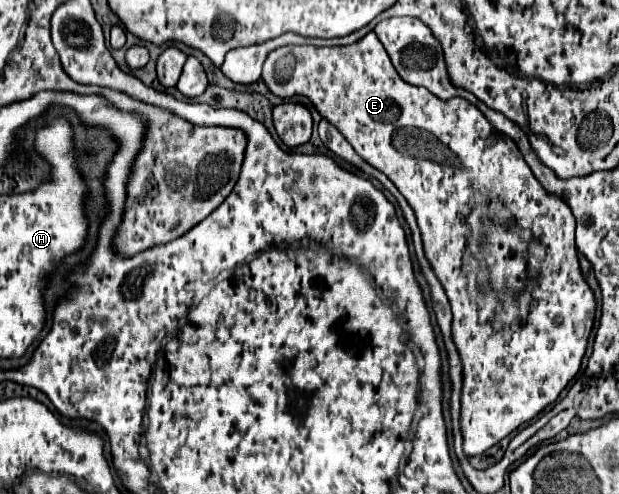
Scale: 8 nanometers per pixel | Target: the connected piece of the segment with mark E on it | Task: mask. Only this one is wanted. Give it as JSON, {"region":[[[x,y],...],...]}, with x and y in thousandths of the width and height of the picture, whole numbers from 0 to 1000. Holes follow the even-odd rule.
{"region":[[[603,63],[577,87],[557,95],[451,95],[438,103],[425,128],[425,164],[447,196],[499,196],[509,221],[557,273],[567,298],[593,330],[619,346],[667,419],[683,476],[687,516],[696,528],[706,565],[719,581],[732,626],[732,690],[748,731],[745,868],[751,917],[758,925],[784,917],[826,872],[868,844],[884,820],[897,816],[903,796],[916,783],[916,775],[932,759],[939,743],[939,727],[948,706],[948,682],[958,662],[961,609],[952,577],[935,549],[935,520],[929,512],[929,443],[916,431],[916,415],[910,411],[910,403],[887,399],[877,387],[877,379],[851,338],[845,314],[838,310],[835,294],[822,277],[803,269],[780,237],[780,229],[758,204],[745,196],[712,204],[687,176],[654,168],[641,152],[625,103],[619,99],[616,83]],[[767,387],[790,403],[787,419],[793,435],[805,437],[805,427],[813,419],[822,423],[829,439],[824,449],[842,464],[855,464],[858,476],[864,476],[871,488],[880,488],[884,500],[884,516],[877,524],[877,557],[871,571],[861,575],[858,589],[855,638],[851,646],[816,662],[816,670],[800,670],[793,654],[774,654],[774,621],[761,609],[754,565],[745,553],[754,476],[761,472],[761,460],[751,443],[764,427]]]}

